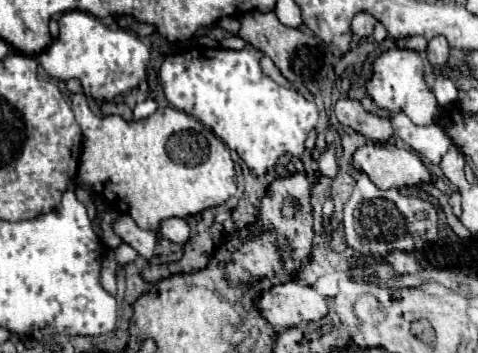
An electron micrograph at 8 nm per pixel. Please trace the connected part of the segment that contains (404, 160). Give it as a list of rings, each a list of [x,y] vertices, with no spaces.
[[[366,143],[354,153],[354,167],[364,171],[380,189],[412,187],[430,183],[430,169],[424,161],[392,143]]]

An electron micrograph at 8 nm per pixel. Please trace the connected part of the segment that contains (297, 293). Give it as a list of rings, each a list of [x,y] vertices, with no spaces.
[[[288,281],[270,287],[256,299],[260,315],[274,329],[288,329],[302,321],[318,321],[328,313],[328,299],[310,285]]]

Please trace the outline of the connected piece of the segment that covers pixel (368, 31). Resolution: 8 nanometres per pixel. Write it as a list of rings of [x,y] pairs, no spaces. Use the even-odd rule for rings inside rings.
[[[358,13],[358,15],[352,19],[352,31],[354,31],[354,35],[358,35],[358,37],[372,37],[374,25],[376,25],[376,19],[374,19],[370,13]]]

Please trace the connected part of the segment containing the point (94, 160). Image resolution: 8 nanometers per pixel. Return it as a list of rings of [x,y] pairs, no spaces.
[[[72,95],[72,111],[78,125],[84,131],[84,145],[76,181],[90,187],[96,193],[102,193],[110,203],[124,203],[126,213],[136,221],[138,227],[146,231],[156,231],[164,219],[202,213],[204,209],[222,205],[236,193],[236,173],[228,147],[204,127],[198,119],[178,111],[174,107],[158,109],[154,115],[146,117],[152,123],[144,121],[124,121],[120,115],[99,116],[90,111],[87,97]]]

